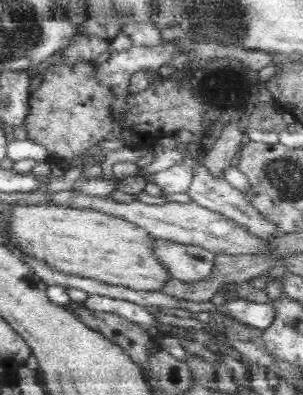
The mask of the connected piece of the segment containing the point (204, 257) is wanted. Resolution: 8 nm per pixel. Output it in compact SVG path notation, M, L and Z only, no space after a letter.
M156 239L153 253L169 270L172 278L186 283L206 278L216 262L216 254L204 247L168 239Z

